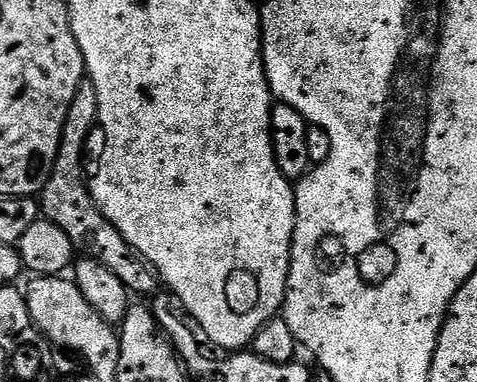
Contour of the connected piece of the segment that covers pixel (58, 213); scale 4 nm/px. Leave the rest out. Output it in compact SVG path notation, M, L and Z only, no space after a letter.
M85 76L80 82L78 92L70 104L68 119L62 132L60 151L56 157L54 168L50 172L47 184L44 185L38 201L43 217L49 222L58 224L66 236L70 236L70 244L83 257L96 258L122 284L126 284L133 295L152 294L158 287L158 275L149 263L145 262L141 254L137 254L130 244L126 244L126 236L106 220L106 216L98 208L98 204L92 199L89 179L84 178L84 145L88 142L88 133L92 126L98 122L98 92L94 84Z

